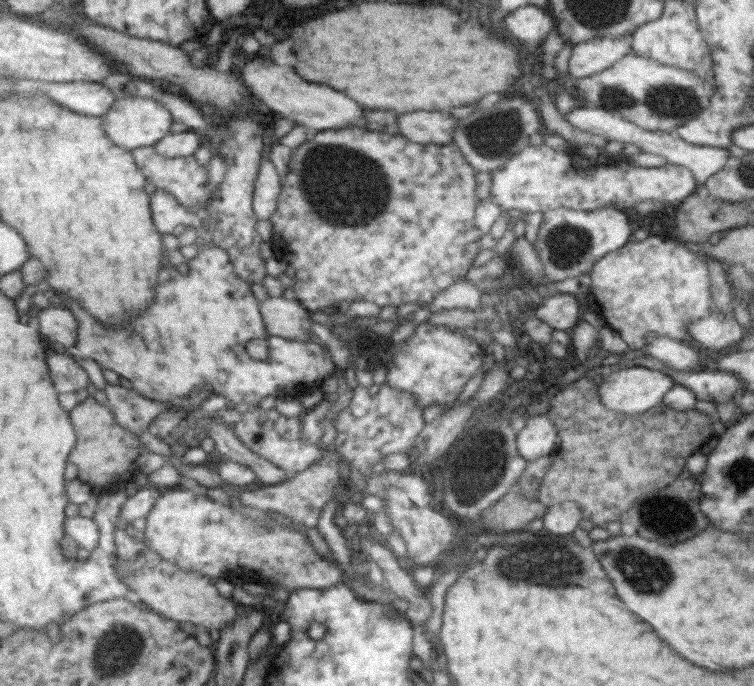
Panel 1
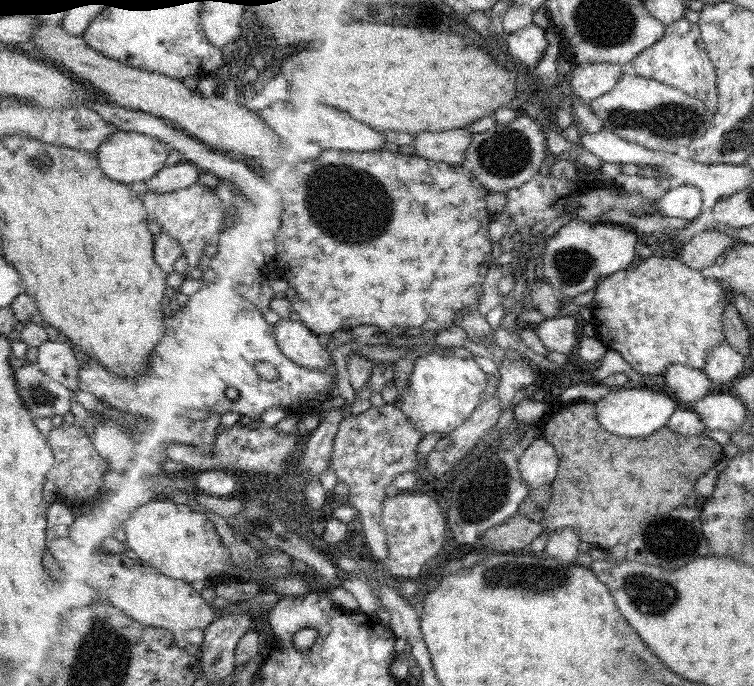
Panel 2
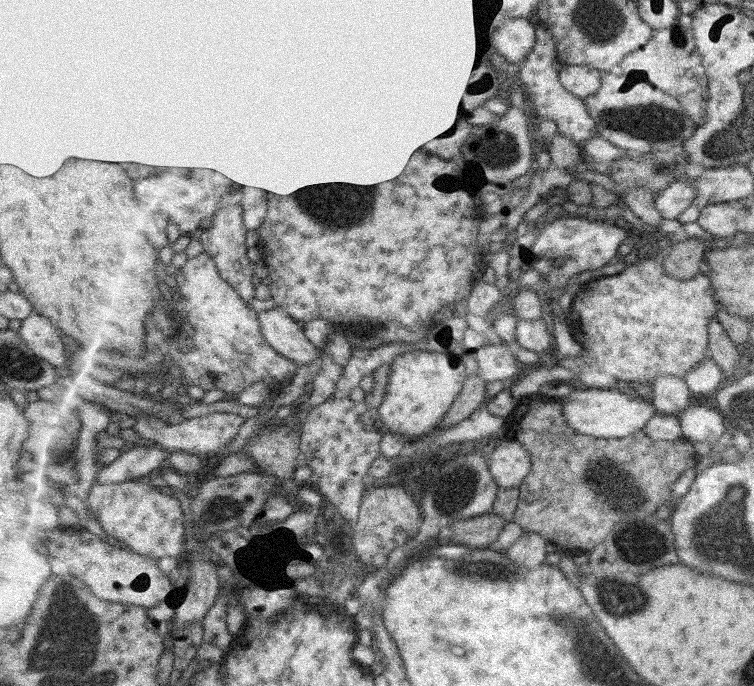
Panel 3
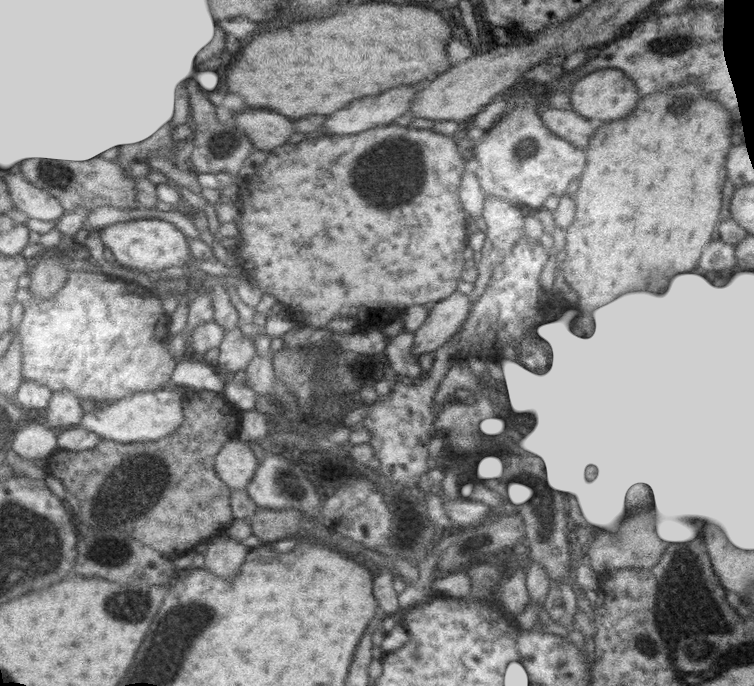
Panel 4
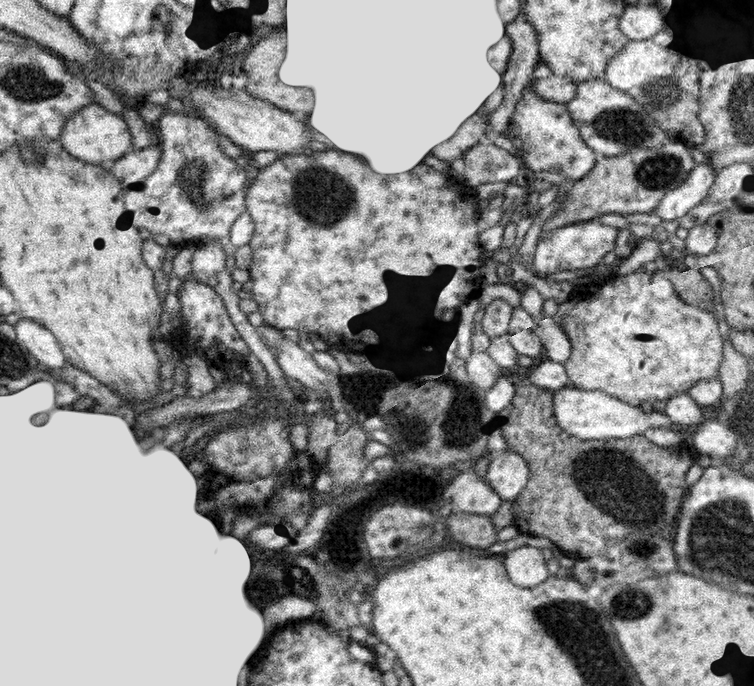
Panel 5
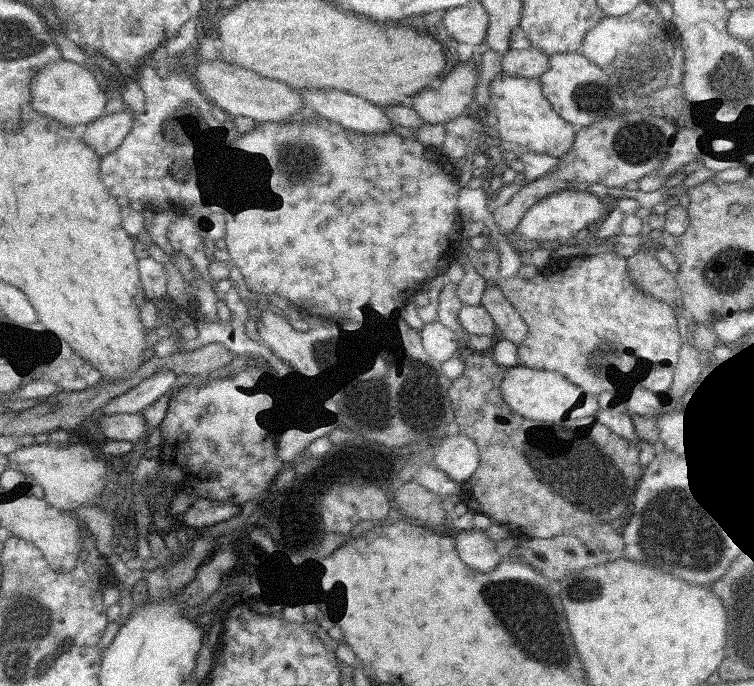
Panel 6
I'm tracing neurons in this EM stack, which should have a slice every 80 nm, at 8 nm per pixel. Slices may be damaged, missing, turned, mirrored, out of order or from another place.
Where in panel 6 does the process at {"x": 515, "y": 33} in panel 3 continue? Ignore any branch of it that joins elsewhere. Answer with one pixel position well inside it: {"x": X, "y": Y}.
{"x": 465, "y": 24}

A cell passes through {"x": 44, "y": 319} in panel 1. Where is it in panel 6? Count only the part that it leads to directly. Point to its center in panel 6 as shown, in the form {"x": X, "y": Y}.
{"x": 18, "y": 309}

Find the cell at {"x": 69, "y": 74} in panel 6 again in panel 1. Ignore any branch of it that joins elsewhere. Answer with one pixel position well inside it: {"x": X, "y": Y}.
{"x": 133, "y": 122}

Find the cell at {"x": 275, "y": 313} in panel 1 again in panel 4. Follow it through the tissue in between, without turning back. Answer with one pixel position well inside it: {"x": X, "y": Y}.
{"x": 447, "y": 316}

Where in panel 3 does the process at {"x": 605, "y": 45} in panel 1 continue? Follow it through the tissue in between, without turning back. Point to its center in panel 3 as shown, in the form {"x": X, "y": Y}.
{"x": 581, "y": 81}

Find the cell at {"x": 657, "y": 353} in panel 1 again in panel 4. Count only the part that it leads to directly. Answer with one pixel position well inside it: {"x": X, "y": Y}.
{"x": 65, "y": 412}

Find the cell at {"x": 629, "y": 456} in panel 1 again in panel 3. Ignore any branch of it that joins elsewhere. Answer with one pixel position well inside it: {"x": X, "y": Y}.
{"x": 579, "y": 487}

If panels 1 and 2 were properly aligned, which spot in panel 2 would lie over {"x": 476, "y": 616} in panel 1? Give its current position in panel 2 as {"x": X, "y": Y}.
{"x": 461, "y": 627}

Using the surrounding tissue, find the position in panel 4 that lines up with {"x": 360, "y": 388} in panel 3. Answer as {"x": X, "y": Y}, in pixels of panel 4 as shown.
{"x": 376, "y": 375}

